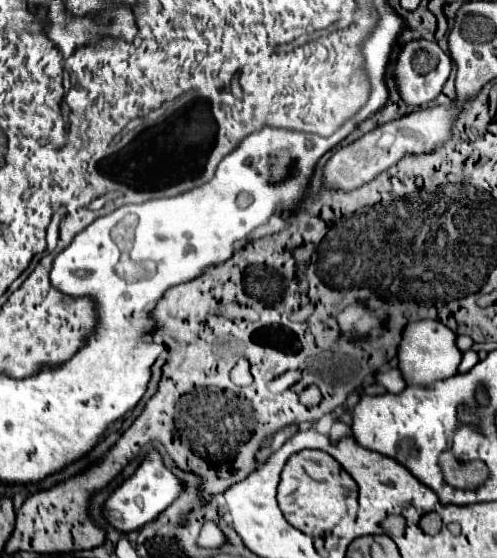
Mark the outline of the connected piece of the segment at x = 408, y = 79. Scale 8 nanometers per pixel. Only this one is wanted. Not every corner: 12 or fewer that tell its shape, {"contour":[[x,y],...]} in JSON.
{"contour":[[434,41],[406,43],[392,65],[400,99],[422,107],[452,71]]}

